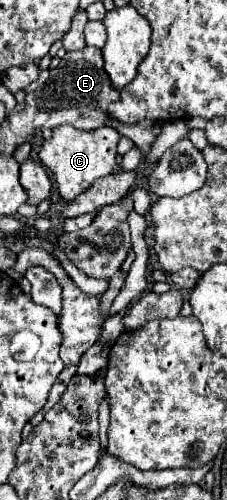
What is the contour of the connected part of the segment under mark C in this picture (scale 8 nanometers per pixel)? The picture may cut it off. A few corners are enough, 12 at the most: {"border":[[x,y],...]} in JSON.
{"border":[[56,126],[38,158],[64,200],[114,172],[120,134]]}

